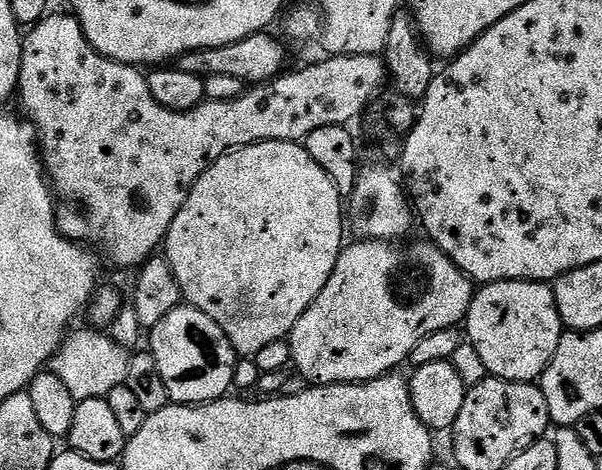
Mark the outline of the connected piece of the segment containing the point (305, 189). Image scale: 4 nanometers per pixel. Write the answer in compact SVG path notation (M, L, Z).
M257 142L251 146L241 146L238 150L227 150L220 160L216 160L196 180L190 189L188 200L176 212L176 220L172 220L172 228L166 234L164 257L170 261L172 272L176 272L176 280L182 289L182 297L191 306L195 306L204 316L212 316L216 324L228 336L234 353L239 356L252 356L260 352L267 344L281 342L292 332L292 328L304 316L304 312L320 296L324 284L328 284L328 276L332 276L332 268L336 268L336 260L344 249L342 242L342 224L344 228L344 198L338 193L336 184L328 180L324 168L308 156L305 145L297 142Z

